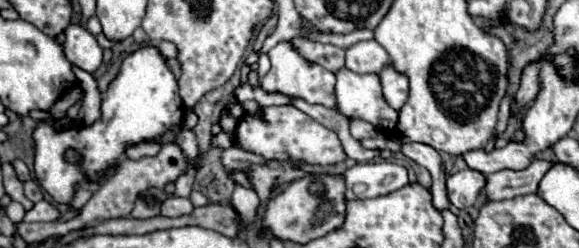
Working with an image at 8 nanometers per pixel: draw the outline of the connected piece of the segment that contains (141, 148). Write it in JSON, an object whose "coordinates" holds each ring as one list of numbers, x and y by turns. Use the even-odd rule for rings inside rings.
{"coordinates":[[144,141,144,143,136,143,136,145,128,145,124,155,130,157,130,159,140,159,140,157,152,157,152,155,156,155,158,151,160,151,158,143,154,143,154,145,150,147,150,143]]}

